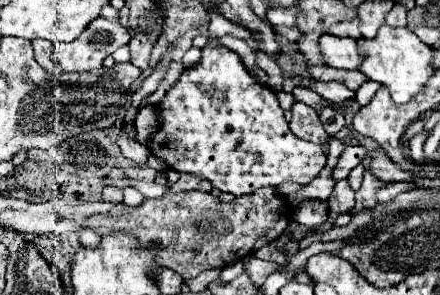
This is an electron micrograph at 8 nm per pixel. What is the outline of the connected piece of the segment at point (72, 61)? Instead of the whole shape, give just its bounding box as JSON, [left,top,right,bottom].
[51,17,129,73]

